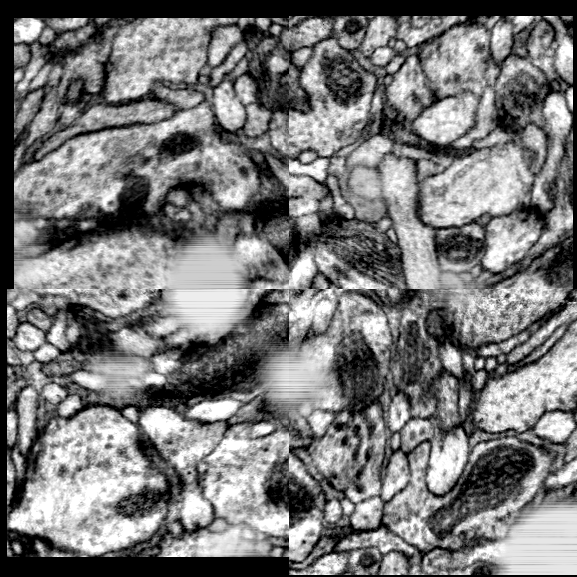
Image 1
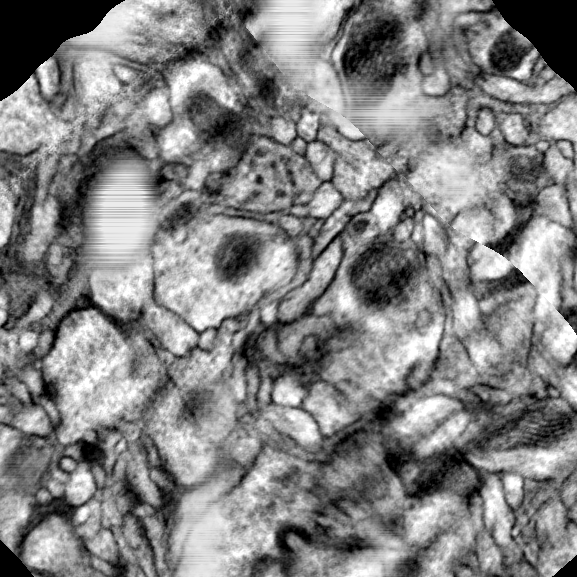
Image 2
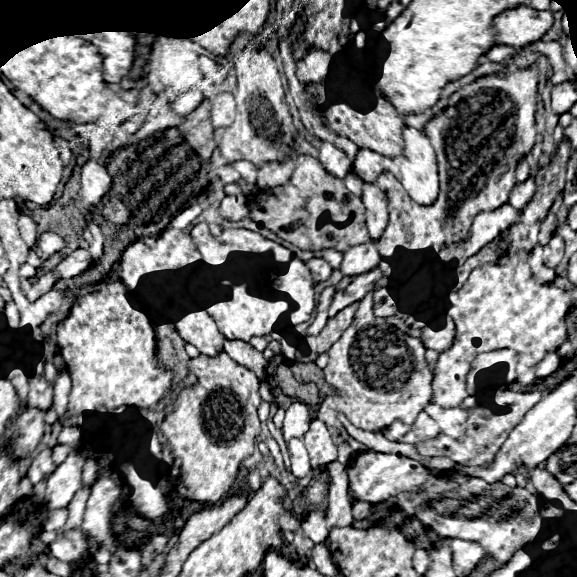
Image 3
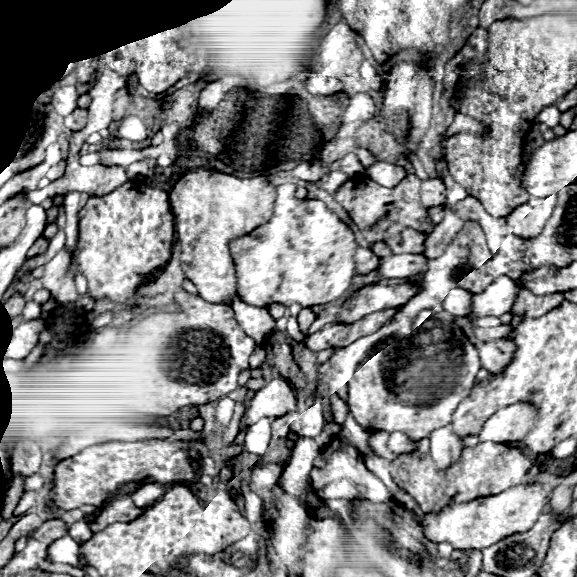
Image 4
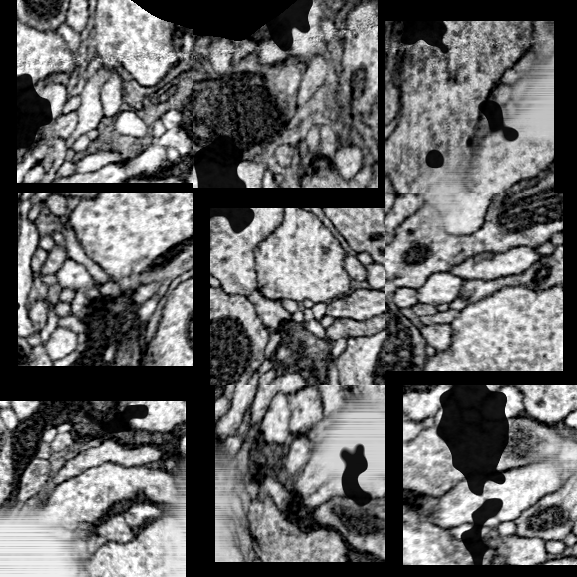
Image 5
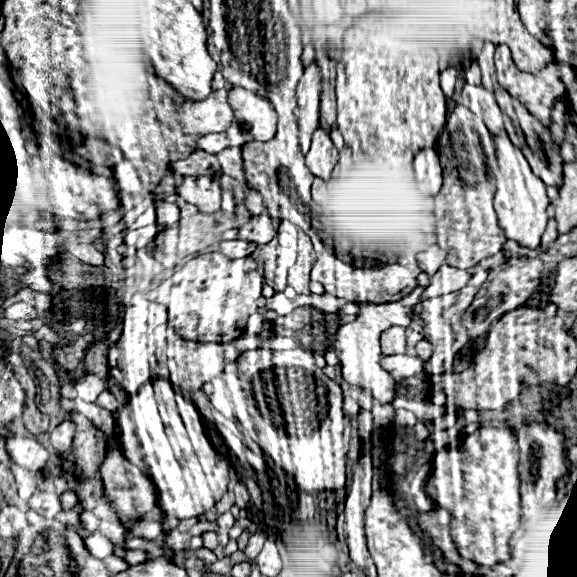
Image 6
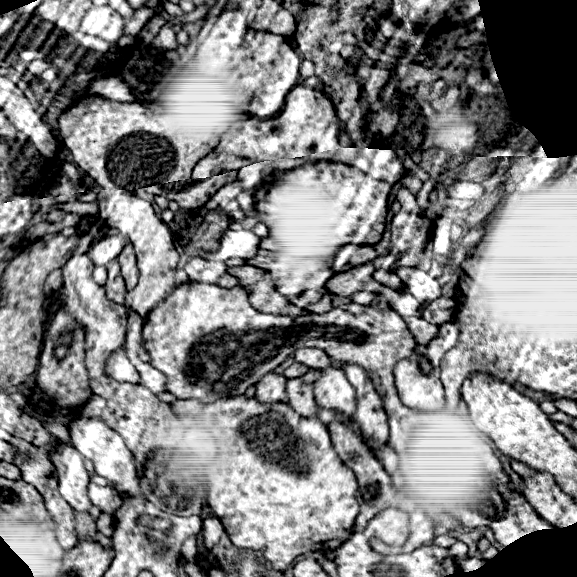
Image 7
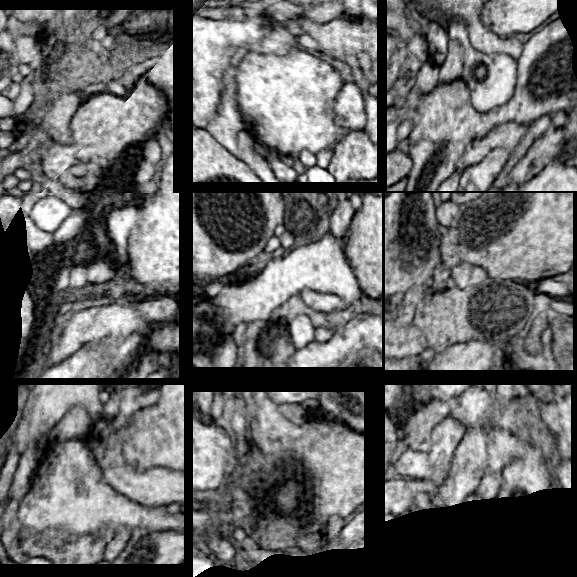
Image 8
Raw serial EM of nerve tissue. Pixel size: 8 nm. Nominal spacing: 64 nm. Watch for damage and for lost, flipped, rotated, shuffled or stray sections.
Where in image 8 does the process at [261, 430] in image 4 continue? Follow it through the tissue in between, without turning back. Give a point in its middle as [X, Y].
[302, 329]

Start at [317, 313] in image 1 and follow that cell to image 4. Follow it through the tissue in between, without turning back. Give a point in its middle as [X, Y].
[362, 108]

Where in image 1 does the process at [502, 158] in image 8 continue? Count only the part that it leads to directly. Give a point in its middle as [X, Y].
[382, 29]

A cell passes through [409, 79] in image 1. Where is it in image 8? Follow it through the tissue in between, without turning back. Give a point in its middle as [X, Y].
[445, 213]

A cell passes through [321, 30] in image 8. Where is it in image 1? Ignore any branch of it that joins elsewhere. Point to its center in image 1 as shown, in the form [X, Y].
[354, 451]

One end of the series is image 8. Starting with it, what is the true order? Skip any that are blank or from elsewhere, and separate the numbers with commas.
8, 7, 6, 5, 4, 3, 2, 1

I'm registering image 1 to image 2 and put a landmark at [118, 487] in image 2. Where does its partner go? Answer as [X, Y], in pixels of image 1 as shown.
[53, 54]

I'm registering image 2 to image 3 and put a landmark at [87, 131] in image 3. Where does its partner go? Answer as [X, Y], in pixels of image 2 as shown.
[33, 161]

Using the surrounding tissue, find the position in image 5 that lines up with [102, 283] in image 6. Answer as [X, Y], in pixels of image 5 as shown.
[272, 118]

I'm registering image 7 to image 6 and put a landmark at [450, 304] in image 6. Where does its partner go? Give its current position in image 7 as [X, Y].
[96, 341]

